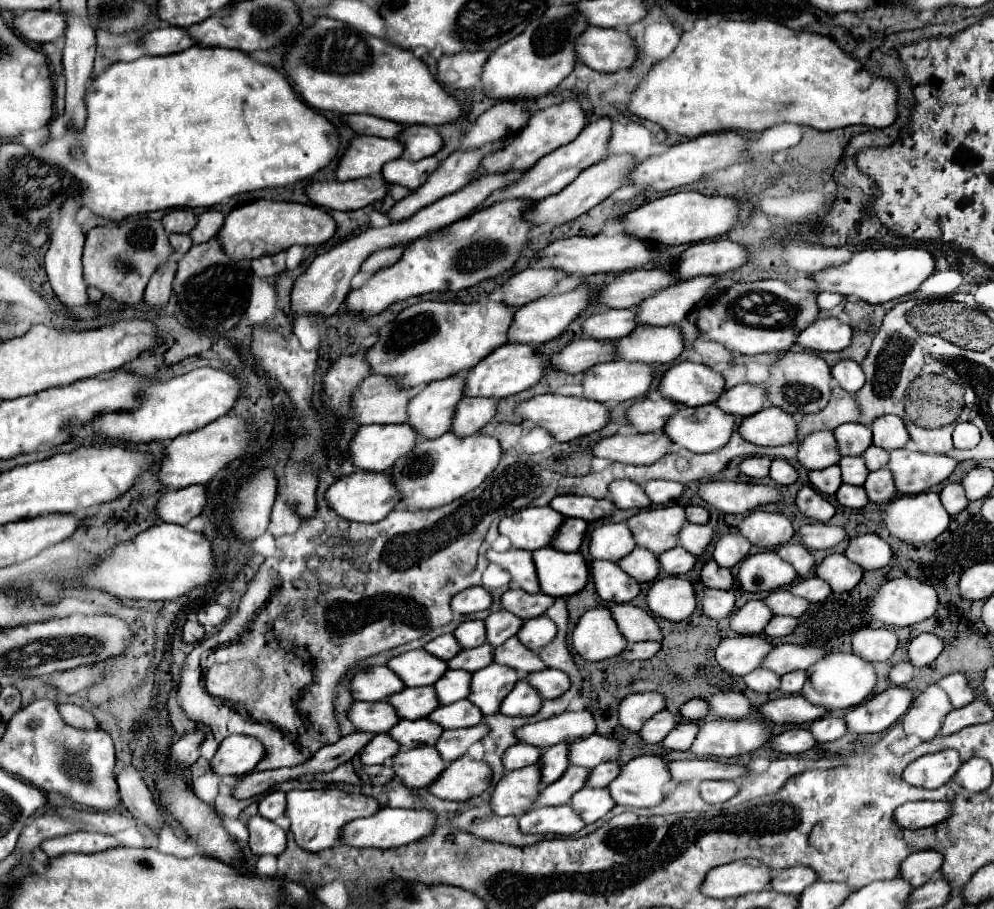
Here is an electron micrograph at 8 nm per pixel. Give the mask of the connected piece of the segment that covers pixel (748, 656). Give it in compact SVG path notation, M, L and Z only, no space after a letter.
M735 635L719 643L715 657L725 671L745 677L749 671L755 671L763 665L763 659L771 649L773 645L761 635Z

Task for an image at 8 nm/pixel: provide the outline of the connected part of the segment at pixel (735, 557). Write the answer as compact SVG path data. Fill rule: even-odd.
M735 533L735 535L723 535L717 545L715 545L715 553L713 553L713 559L725 567L725 569L733 569L737 563L741 563L747 553L751 549L751 543L741 535L741 533Z

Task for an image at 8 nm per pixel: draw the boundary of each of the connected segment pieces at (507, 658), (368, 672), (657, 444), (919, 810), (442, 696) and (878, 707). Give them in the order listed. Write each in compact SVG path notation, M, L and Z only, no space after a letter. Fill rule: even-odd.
M517 637L507 639L501 647L495 649L495 661L507 667L513 667L521 675L529 675L535 671L547 669L547 665L541 661L541 657L533 651L529 651Z
M369 667L351 681L351 693L357 701L387 701L405 689L405 683L389 667Z
M631 433L601 439L593 455L629 465L651 465L669 455L673 441L665 433Z
M917 801L905 803L895 811L895 821L905 829L923 829L945 821L951 815L947 801Z
M449 669L433 687L441 705L461 701L471 691L471 673L463 669Z
M889 687L883 693L869 697L845 715L847 727L853 733L879 733L889 729L911 705L913 691L907 687Z

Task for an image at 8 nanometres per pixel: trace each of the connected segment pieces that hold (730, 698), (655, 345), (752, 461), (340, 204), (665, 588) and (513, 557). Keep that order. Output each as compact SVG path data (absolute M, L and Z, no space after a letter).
M737 691L717 693L715 697L709 699L709 707L721 719L743 719L751 711L749 699Z
M639 325L625 339L615 341L617 357L643 363L673 363L683 353L683 331L679 327Z
M747 457L739 469L741 473L745 473L751 479L761 479L769 475L769 467L771 467L771 459L769 457Z
M369 177L357 181L325 181L325 183L311 183L307 187L309 199L327 209L335 211L355 211L375 201L383 201L389 193L389 183L383 177Z
M665 577L651 585L647 603L655 615L669 621L683 621L697 609L697 595L687 579Z
M493 549L487 551L487 559L501 565L503 569L507 569L513 577L513 581L527 593L539 593L539 579L537 579L537 571L535 571L535 563L529 551L521 551L521 549L509 549L505 553L497 553Z

